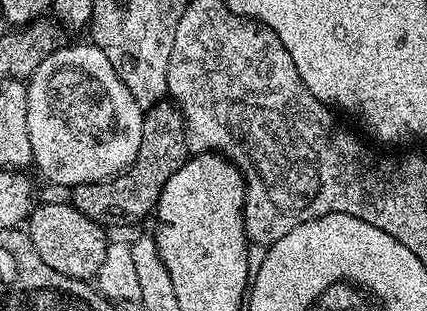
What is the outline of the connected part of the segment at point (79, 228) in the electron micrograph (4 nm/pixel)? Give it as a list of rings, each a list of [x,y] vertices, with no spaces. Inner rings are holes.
[[[69,201],[39,202],[30,212],[28,220],[28,234],[36,253],[40,253],[40,261],[56,269],[56,273],[64,273],[64,277],[87,281],[97,276],[100,264],[104,262],[108,242],[106,231],[107,228],[103,224],[84,217]]]

